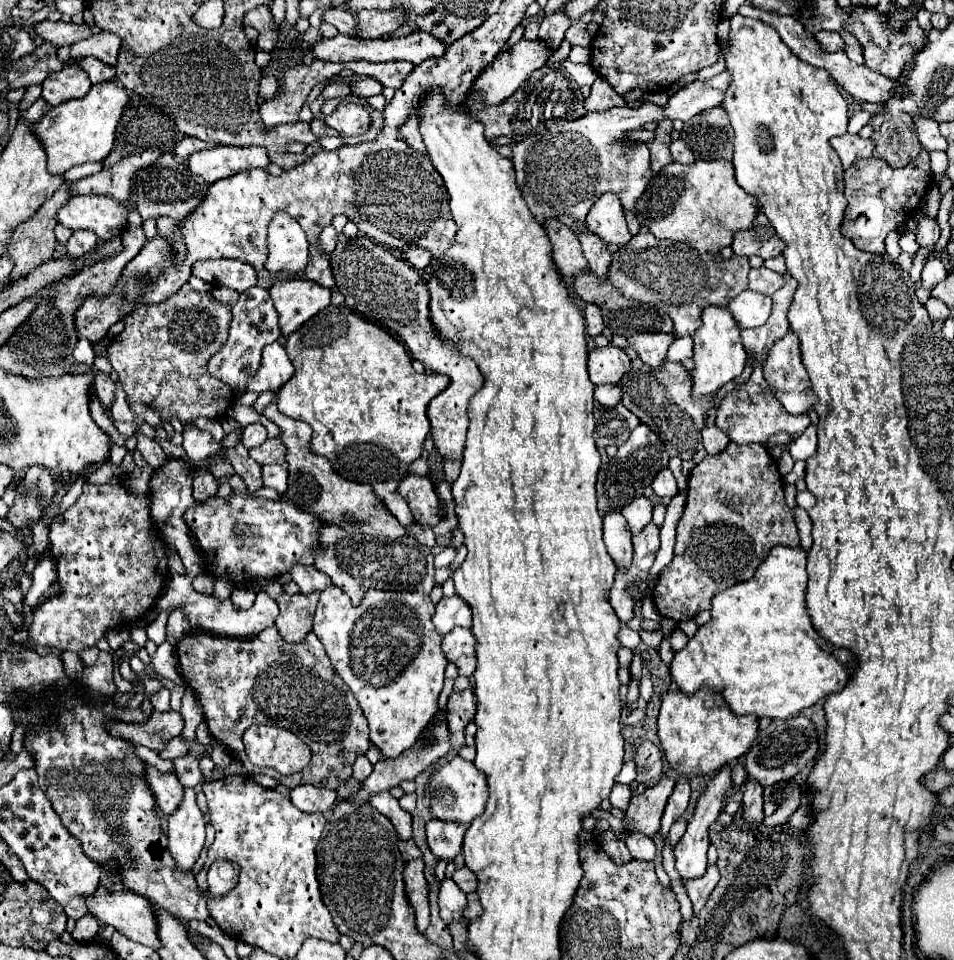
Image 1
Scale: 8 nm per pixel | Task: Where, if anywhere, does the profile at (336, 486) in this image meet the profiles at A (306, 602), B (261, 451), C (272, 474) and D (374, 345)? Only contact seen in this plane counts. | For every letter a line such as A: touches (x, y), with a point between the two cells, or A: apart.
A: apart
B: touches (284, 447)
C: touches (287, 477)
D: touches (326, 457)

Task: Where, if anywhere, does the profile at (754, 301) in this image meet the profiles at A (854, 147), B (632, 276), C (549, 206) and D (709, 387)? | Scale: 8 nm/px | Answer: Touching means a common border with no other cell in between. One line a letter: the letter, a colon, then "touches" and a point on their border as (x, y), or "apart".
A: apart
B: touches (734, 296)
C: apart
D: touches (733, 318)

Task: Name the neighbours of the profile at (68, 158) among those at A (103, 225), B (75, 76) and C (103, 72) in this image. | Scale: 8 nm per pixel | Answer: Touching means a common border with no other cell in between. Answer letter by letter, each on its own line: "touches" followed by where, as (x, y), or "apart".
A: apart
B: touches (72, 99)
C: touches (103, 81)

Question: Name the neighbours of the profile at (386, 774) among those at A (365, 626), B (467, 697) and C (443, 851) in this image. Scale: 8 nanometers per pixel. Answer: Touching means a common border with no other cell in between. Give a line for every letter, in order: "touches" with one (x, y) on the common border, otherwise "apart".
A: touches (404, 750)
B: touches (447, 725)
C: apart

